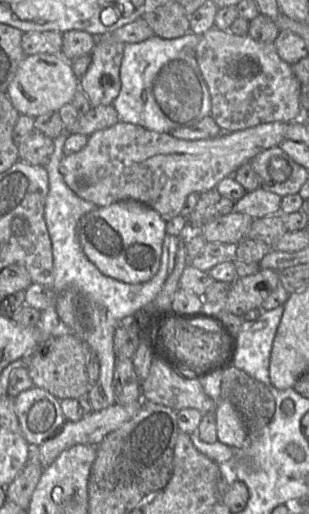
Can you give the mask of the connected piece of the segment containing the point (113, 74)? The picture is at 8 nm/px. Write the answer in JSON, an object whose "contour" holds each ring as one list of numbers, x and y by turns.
{"contour":[[97,38,92,61,79,80,79,88,92,107,111,105,121,88,120,67,125,44,111,38]]}

